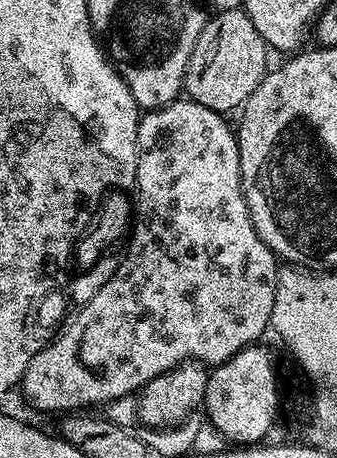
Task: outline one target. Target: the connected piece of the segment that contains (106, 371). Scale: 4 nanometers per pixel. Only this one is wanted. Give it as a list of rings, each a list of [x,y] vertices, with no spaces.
[[[180,97],[175,100],[174,103],[167,103],[163,107],[156,107],[154,109],[147,109],[140,114],[139,128],[137,129],[137,177],[135,178],[135,186],[133,188],[133,226],[129,231],[129,238],[126,240],[127,252],[123,257],[118,260],[116,265],[116,272],[106,281],[105,285],[101,287],[92,299],[85,303],[83,307],[78,308],[73,324],[68,327],[62,328],[58,332],[59,335],[52,341],[48,347],[40,346],[36,350],[35,355],[29,361],[29,365],[25,369],[23,378],[21,380],[21,392],[36,407],[39,411],[67,411],[63,413],[75,413],[80,409],[91,409],[87,407],[95,407],[98,403],[104,403],[104,405],[110,405],[115,402],[116,399],[126,399],[134,396],[138,392],[139,388],[145,386],[150,379],[155,379],[159,375],[164,375],[166,371],[172,371],[179,363],[186,363],[188,361],[194,361],[202,363],[204,365],[218,365],[229,361],[239,351],[245,350],[246,347],[258,344],[259,339],[263,334],[268,334],[271,326],[271,314],[273,313],[273,297],[275,296],[275,290],[277,289],[277,281],[279,280],[279,273],[281,270],[280,264],[277,262],[274,253],[265,245],[265,241],[261,241],[261,237],[257,237],[257,229],[253,229],[253,221],[249,217],[249,209],[245,205],[245,197],[243,196],[243,182],[241,181],[241,169],[239,168],[239,150],[237,149],[237,141],[235,140],[235,131],[226,123],[224,116],[218,111],[213,109],[205,109],[205,105],[197,105],[192,99],[186,97]]]

